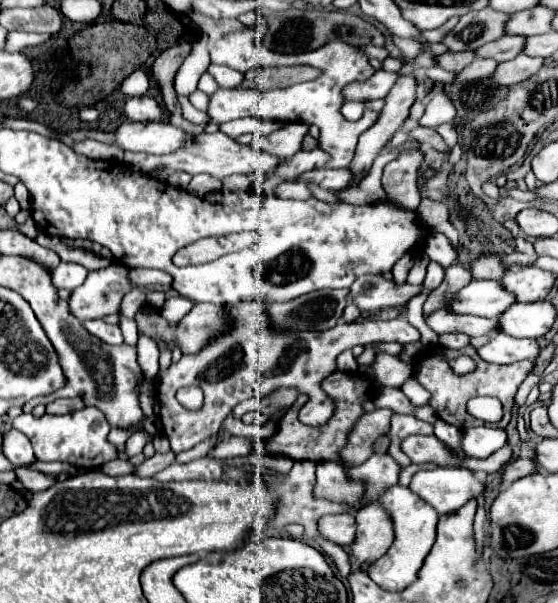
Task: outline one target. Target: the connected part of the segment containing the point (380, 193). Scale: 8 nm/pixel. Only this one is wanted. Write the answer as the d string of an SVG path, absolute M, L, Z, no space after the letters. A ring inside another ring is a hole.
M395 153L379 155L379 159L375 159L375 167L369 171L367 179L363 179L363 183L359 183L359 187L347 187L343 191L337 191L337 197L341 201L355 203L355 205L373 205L373 203L387 199L385 191L381 187L381 171L383 171L385 163L389 163L393 157L395 157Z

